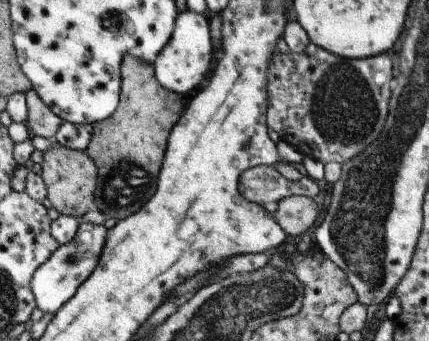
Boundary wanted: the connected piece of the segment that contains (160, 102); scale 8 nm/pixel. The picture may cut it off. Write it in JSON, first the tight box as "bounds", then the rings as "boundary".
{"bounds":[84,54,181,221],"boundary":[[[125,54],[120,62],[118,104],[111,116],[92,124],[91,138],[84,150],[87,158],[90,158],[97,167],[97,184],[93,193],[92,208],[99,210],[105,219],[121,221],[129,214],[135,214],[135,210],[139,210],[147,202],[147,198],[151,198],[151,194],[155,192],[157,172],[159,172],[163,152],[165,152],[165,140],[169,136],[171,126],[177,122],[179,116],[181,116],[181,96],[165,90],[155,80],[151,64],[145,64],[143,60]]]}

